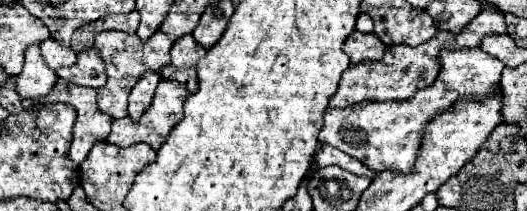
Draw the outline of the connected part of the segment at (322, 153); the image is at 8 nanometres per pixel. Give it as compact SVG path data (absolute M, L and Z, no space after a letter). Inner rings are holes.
M321 144L319 152L315 154L315 164L317 166L331 166L331 164L335 164L335 166L339 166L343 170L355 172L359 176L369 176L369 178L373 178L377 174L377 172L369 170L367 166L363 166L359 160L347 156L345 152L341 152L341 150L337 150L337 148L329 146L329 144Z

